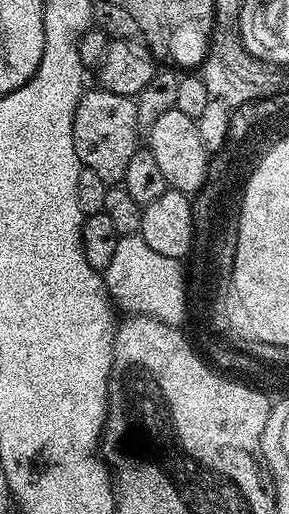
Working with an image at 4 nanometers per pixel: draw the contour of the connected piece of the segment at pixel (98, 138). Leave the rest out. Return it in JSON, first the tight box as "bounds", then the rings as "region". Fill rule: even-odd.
{"bounds":[73,86,141,186],"region":[[[102,86],[96,89],[96,92],[84,91],[77,102],[77,110],[73,114],[73,146],[82,167],[94,170],[108,186],[115,186],[125,178],[129,158],[133,158],[141,146],[137,106],[130,96],[113,94]]]}

